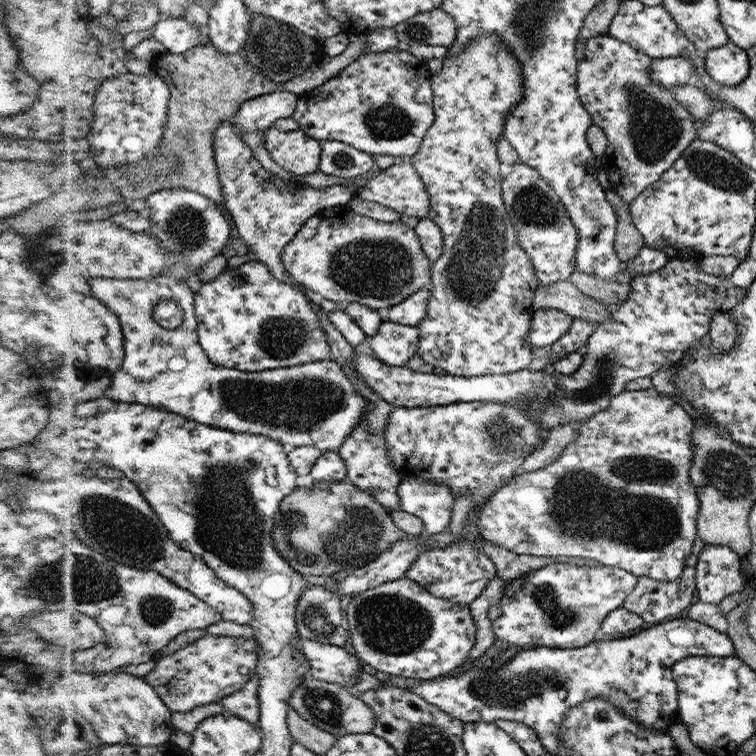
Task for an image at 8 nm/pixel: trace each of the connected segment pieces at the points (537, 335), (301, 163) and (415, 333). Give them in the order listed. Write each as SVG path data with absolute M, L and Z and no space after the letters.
M536 309L535 316L531 320L528 342L532 344L532 347L536 346L538 348L553 345L567 334L572 321L572 316L558 309Z
M271 128L266 142L274 160L295 175L312 174L314 162L322 162L320 142L301 129L284 132Z
M384 320L379 331L368 339L378 360L384 364L404 367L417 354L419 330L417 326Z

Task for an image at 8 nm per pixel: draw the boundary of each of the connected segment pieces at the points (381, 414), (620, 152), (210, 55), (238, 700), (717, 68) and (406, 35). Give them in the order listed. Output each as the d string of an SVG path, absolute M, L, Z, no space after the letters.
M324 311L323 328L328 336L331 345L331 354L334 361L343 367L348 380L354 384L361 394L367 400L367 409L361 416L359 425L355 426L355 430L347 436L346 442L338 447L338 454L344 461L344 465L348 468L347 480L362 488L362 491L368 491L384 509L388 511L400 510L400 499L398 494L399 485L402 483L402 477L399 475L398 469L392 466L391 456L387 448L387 438L385 437L385 428L394 406L388 404L364 379L359 377L357 370L353 367L353 356L355 356L354 346L348 344L343 333L332 324L331 312Z
M607 34L590 38L586 41L586 47L584 47L584 59L578 63L578 93L579 99L583 103L583 107L591 113L592 123L595 126L600 127L606 134L607 147L602 155L602 168L606 170L609 184L612 186L611 190L615 197L619 197L624 202L632 203L644 190L654 184L657 180L660 180L660 176L663 175L665 170L668 170L677 158L680 158L682 151L693 141L698 138L696 128L698 121L695 116L688 111L684 105L681 105L676 96L670 92L670 88L656 83L652 78L652 59L646 54L639 52L638 50L631 48L626 41L616 40L616 37L608 36Z
M367 34L348 35L348 48L339 56L322 60L310 71L294 80L279 83L273 81L269 76L261 73L259 68L250 64L246 54L228 55L222 53L216 44L206 42L196 48L192 48L186 54L167 53L154 62L155 72L162 77L172 89L172 100L170 107L170 119L168 131L165 136L165 147L159 149L160 155L179 156L183 167L181 171L173 174L173 179L168 181L148 181L138 186L138 190L144 188L140 198L150 198L156 191L161 191L169 185L182 186L187 189L194 189L212 197L216 203L225 205L224 185L220 178L219 166L216 160L215 133L222 122L230 120L232 116L241 109L242 104L247 100L272 94L276 91L290 91L302 95L311 91L314 87L324 84L328 76L338 74L343 68L352 64L358 59L367 44Z
M258 674L248 682L243 690L235 692L234 695L222 700L226 707L226 714L244 717L261 728L260 689L261 676Z
M731 42L722 48L708 50L705 54L707 73L719 86L737 85L743 82L751 70L749 54Z
M441 8L420 13L394 28L399 36L398 51L408 46L435 45L449 49L456 40L459 26L455 18Z

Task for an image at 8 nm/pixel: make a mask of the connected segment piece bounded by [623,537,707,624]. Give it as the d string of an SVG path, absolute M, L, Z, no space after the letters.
M699 537L694 545L692 545L692 553L688 558L688 565L683 568L683 573L668 582L654 580L647 576L639 576L638 582L634 590L627 597L627 601L623 604L623 608L629 612L636 613L638 616L644 617L646 622L659 623L661 620L666 620L668 616L674 616L682 612L685 608L692 605L694 599L694 590L697 590L696 582L696 563L698 562L698 555L702 552L705 544Z

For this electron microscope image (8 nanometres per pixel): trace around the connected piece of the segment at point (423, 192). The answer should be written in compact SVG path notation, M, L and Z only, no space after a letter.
M402 159L401 162L396 162L386 169L381 169L377 176L374 176L360 188L357 196L362 200L369 200L370 202L376 202L376 204L382 204L386 208L392 208L400 215L417 216L420 219L427 218L431 210L430 194L425 188L422 177L409 159L406 161Z

